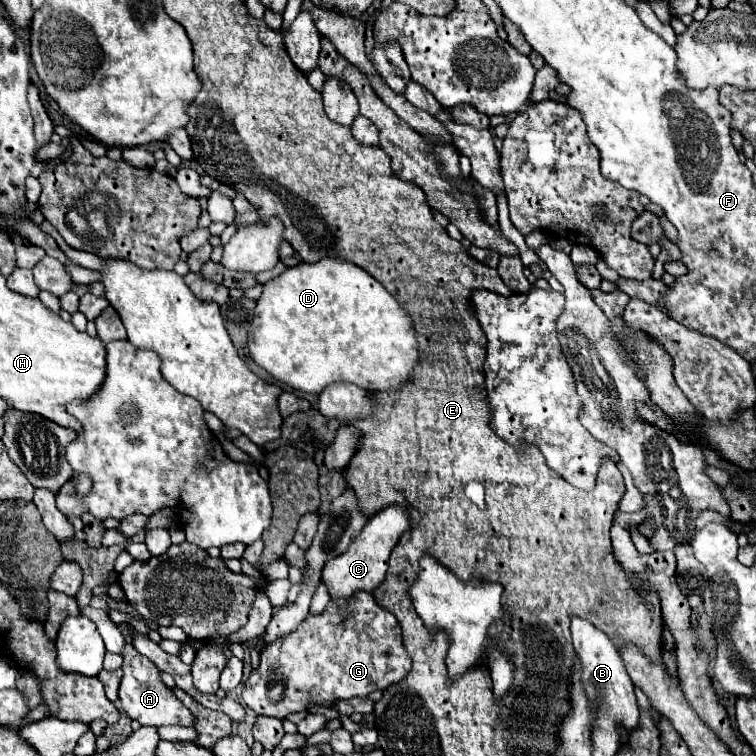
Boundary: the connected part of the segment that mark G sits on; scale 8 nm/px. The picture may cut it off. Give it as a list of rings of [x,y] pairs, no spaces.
[[[356,592],[344,612],[332,602],[318,616],[308,618],[296,632],[264,646],[260,654],[260,666],[250,674],[250,708],[262,716],[274,716],[284,720],[292,712],[304,712],[306,706],[330,706],[340,698],[368,696],[374,690],[386,690],[390,684],[400,682],[410,672],[410,656],[402,644],[402,630],[392,612],[376,604],[372,594]]]

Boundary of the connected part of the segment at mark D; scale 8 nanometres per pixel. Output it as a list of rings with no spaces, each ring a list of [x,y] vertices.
[[[322,258],[314,264],[306,264],[306,262],[300,262],[292,268],[286,268],[280,276],[268,280],[264,284],[264,292],[262,296],[258,298],[256,302],[256,310],[254,310],[254,320],[252,320],[252,326],[250,326],[250,332],[248,332],[248,350],[250,350],[250,356],[252,360],[262,366],[270,376],[274,376],[276,380],[292,386],[294,390],[300,390],[300,392],[308,392],[308,394],[320,394],[326,386],[334,384],[334,382],[352,382],[360,388],[366,388],[368,392],[376,392],[376,390],[390,390],[390,388],[398,388],[404,380],[408,380],[408,376],[412,374],[414,366],[418,364],[418,338],[414,334],[414,328],[412,328],[412,320],[410,316],[404,312],[404,308],[396,302],[394,296],[388,294],[388,290],[378,282],[374,280],[366,270],[350,264],[348,260],[338,260],[338,258]]]

